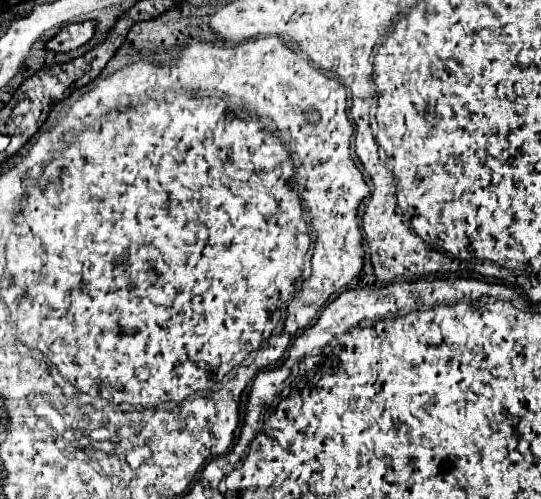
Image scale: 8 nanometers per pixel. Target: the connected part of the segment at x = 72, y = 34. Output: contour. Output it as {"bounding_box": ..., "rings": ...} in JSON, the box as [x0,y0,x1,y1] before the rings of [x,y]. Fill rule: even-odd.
{"bounding_box":[45,21,95,53],"rings":[[[83,21],[83,23],[71,23],[61,27],[61,31],[45,43],[47,51],[53,53],[67,53],[81,45],[85,45],[95,33],[95,21]]]}

